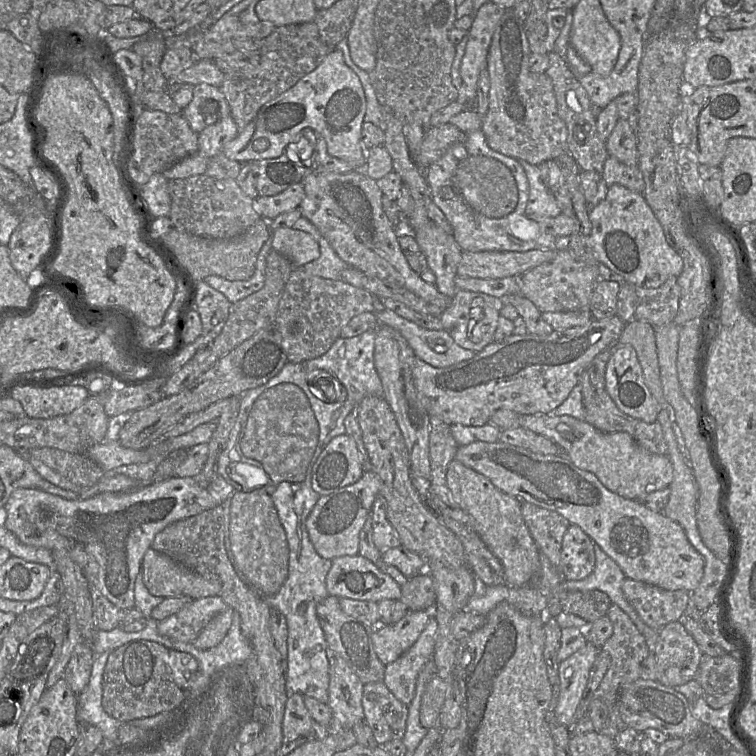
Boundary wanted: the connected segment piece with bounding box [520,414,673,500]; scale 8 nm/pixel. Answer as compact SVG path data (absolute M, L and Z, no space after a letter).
M553 414L520 415L520 426L552 440L576 467L595 474L608 490L621 497L642 499L669 487L673 480L669 457L647 451L626 432L603 433L585 420Z

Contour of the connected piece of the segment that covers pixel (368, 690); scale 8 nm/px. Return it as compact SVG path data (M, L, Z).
M384 681L364 684L362 705L364 720L379 745L402 740L406 731L408 705L396 698Z

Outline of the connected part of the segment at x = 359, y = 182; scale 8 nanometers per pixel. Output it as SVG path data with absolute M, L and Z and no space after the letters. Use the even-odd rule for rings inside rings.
M317 167L301 183L305 190L305 197L299 207L302 217L318 229L349 267L366 276L394 282L429 304L445 309L449 307L452 299L441 294L435 285L425 282L410 267L399 245L400 233L392 226L383 210L383 193L376 180L364 170L341 174Z

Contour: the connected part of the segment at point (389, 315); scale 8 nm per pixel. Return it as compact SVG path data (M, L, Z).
M390 309L376 314L379 325L397 330L413 349L417 358L435 368L446 368L474 358L476 352L464 349L442 330L428 330L402 318Z

